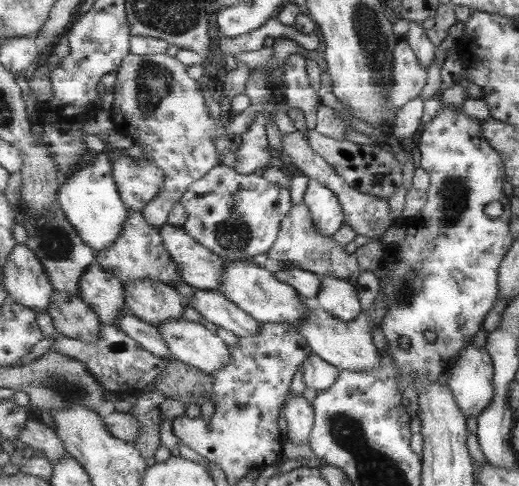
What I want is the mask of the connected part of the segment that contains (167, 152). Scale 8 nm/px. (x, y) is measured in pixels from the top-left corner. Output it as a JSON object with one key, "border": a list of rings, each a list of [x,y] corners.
{"border":[[[167,53],[138,55],[125,58],[114,89],[112,119],[118,131],[133,139],[144,149],[146,159],[166,173],[166,183],[160,195],[143,211],[145,220],[154,228],[162,229],[169,223],[173,207],[189,191],[190,185],[202,180],[219,165],[218,150],[212,141],[219,136],[229,137],[228,115],[222,127],[210,117],[204,93],[198,80],[190,77],[188,66]]]}

